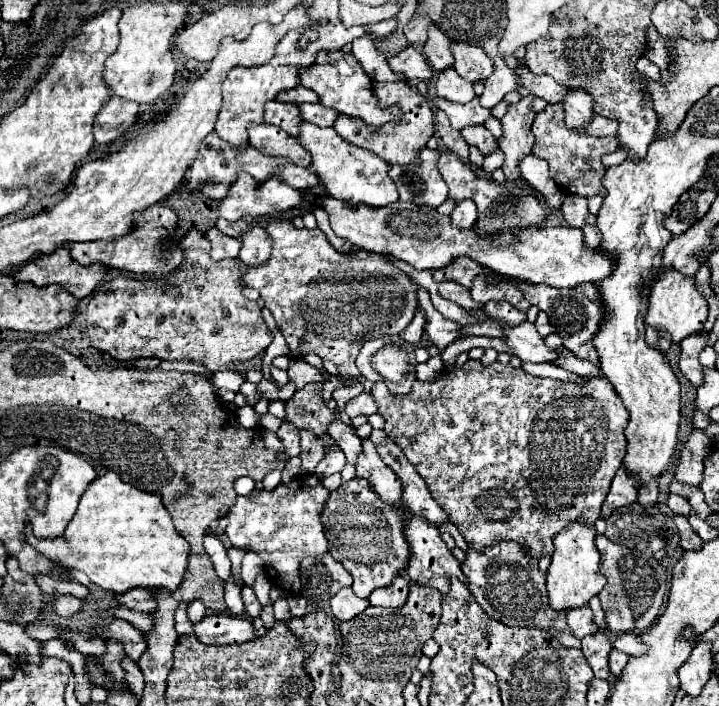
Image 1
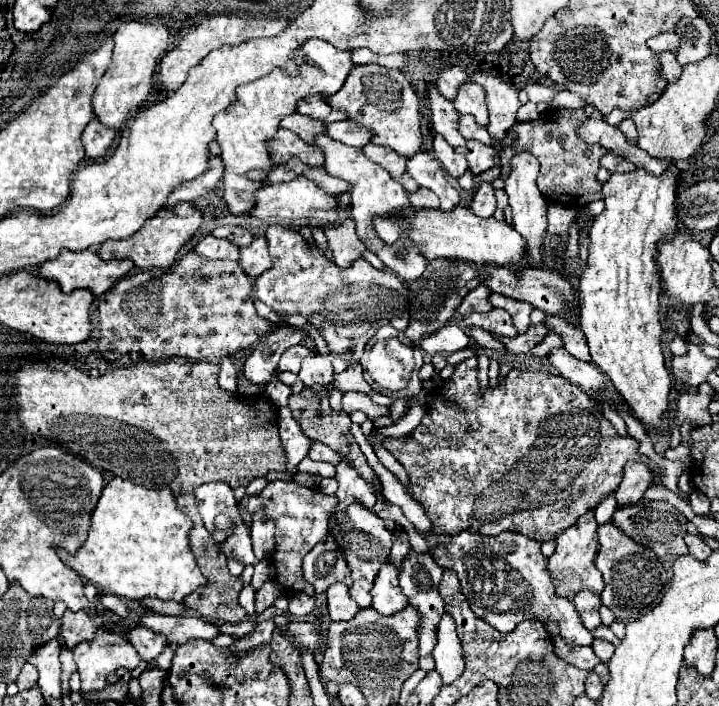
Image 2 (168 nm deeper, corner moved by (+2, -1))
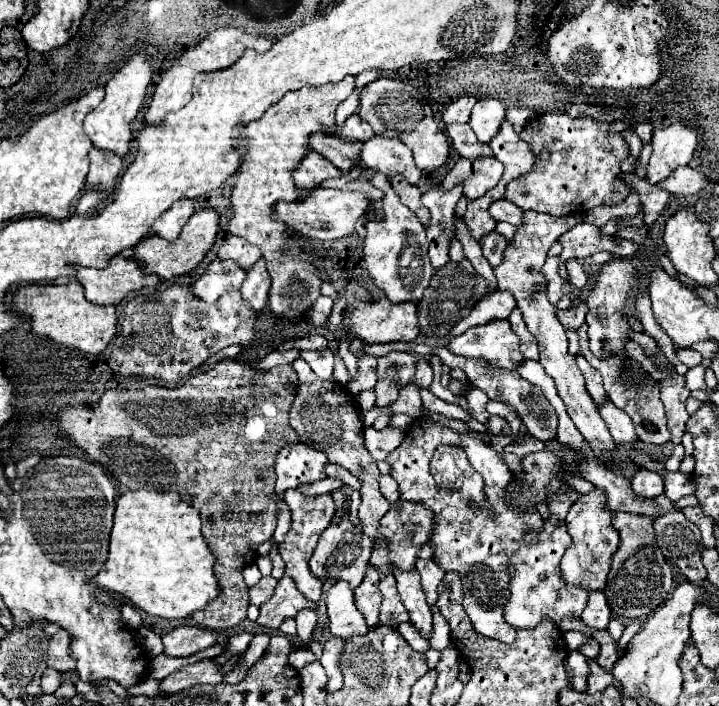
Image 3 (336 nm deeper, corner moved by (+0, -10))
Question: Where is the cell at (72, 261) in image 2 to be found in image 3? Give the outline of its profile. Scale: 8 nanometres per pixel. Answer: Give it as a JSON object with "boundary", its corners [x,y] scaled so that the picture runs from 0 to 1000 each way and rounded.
{"boundary":[[[171,363],[154,365],[154,377],[140,382],[115,377],[110,385],[104,385],[104,397],[115,402],[124,428],[143,433],[166,431],[177,414],[199,408],[207,399],[199,380],[188,368]]]}

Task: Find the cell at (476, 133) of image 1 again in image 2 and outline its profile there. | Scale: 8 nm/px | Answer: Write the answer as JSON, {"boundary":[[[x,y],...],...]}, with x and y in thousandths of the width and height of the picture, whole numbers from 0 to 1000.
{"boundary":[[[650,200],[647,208],[636,208],[636,217],[647,220],[652,242],[658,248],[666,248],[672,242],[677,242],[680,237],[686,237],[686,225],[688,225],[688,211],[683,205],[672,205],[666,200]]]}

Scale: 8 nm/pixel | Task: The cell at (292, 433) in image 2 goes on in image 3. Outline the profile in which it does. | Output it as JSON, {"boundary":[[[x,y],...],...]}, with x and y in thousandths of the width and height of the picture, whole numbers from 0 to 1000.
{"boundary":[[[421,626],[396,629],[388,637],[385,652],[382,652],[382,669],[385,669],[382,697],[394,700],[396,694],[413,691],[421,683],[449,680],[452,657],[455,657],[455,649],[449,640],[430,635]]]}

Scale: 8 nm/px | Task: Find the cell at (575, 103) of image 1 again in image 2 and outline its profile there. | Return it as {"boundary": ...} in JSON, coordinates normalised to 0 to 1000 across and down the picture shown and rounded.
{"boundary":[[[828,157],[819,171],[814,174],[814,180],[808,180],[808,197],[814,197],[814,203],[828,203],[836,205],[847,214],[853,214],[855,220],[866,222],[869,228],[880,231],[889,239],[897,239],[908,248],[922,248],[936,231],[933,228],[917,228],[903,222],[894,211],[889,211],[889,205],[883,200],[875,200],[858,180],[841,174],[839,163],[833,157]]]}

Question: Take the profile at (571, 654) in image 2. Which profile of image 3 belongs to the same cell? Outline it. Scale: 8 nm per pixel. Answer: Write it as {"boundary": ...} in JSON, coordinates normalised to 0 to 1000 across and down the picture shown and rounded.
{"boundary":[[[892,880],[889,881],[879,881],[875,885],[871,887],[864,904],[860,908],[860,919],[864,922],[866,921],[875,907],[886,897],[892,890],[894,888],[894,884]]]}

